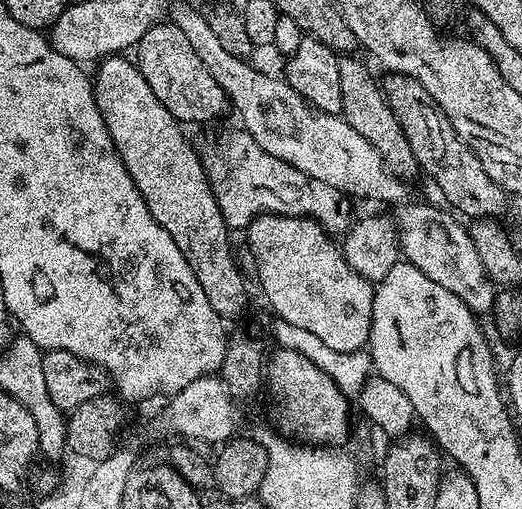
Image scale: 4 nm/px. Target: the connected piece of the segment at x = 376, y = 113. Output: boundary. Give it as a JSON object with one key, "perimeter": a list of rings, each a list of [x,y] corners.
{"perimeter":[[[356,57],[341,58],[338,65],[338,77],[342,77],[342,118],[358,129],[358,133],[362,133],[362,137],[366,137],[374,149],[378,149],[388,170],[400,180],[412,181],[415,175],[421,174],[414,149],[410,149],[410,141],[406,141],[402,125],[398,125],[398,117],[394,117],[378,79],[372,76],[371,69],[362,60],[352,58]]]}

